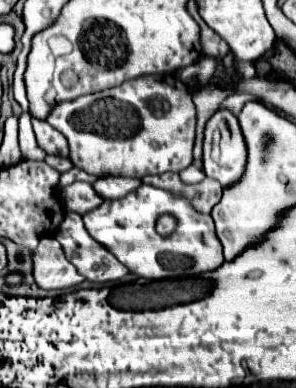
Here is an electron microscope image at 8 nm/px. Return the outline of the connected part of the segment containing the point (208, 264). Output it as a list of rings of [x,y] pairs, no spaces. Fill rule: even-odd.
[[[141,185],[121,199],[105,199],[99,207],[85,213],[85,229],[131,273],[145,279],[197,277],[217,269],[223,263],[221,243],[215,235],[211,217],[191,209],[185,197],[171,195],[151,185]],[[163,213],[171,213],[177,217],[177,229],[167,237],[155,231],[155,221]]]

